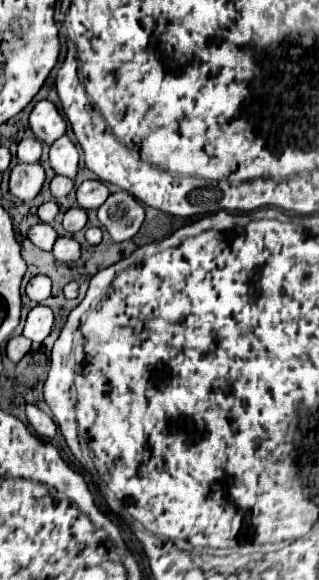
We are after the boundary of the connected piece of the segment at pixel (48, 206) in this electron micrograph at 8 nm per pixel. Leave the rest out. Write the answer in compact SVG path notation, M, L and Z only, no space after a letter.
M51 200L51 202L43 202L43 204L39 206L39 210L37 210L41 222L49 222L49 224L55 220L57 212L59 212L59 206L57 206L55 200Z

